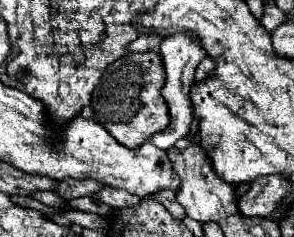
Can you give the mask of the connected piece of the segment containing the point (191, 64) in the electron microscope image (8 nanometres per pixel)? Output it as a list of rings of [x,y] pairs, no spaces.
[[[179,31],[169,35],[163,43],[161,43],[161,55],[163,55],[163,65],[165,65],[165,73],[167,73],[167,83],[161,91],[163,99],[169,105],[169,115],[171,115],[171,123],[167,125],[167,129],[155,133],[155,137],[151,137],[151,143],[159,149],[169,149],[175,145],[175,141],[179,141],[181,137],[185,137],[189,133],[191,121],[193,121],[193,111],[191,111],[191,85],[195,79],[195,69],[201,63],[201,59],[205,59],[205,49],[201,45],[199,37],[193,37],[191,33]]]

